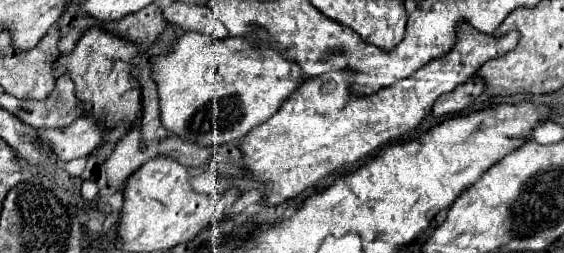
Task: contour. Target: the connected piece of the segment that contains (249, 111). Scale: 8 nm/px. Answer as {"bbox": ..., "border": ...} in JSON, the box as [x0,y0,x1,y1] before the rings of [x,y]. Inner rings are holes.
{"bbox":[151,32,301,146],"border":[[[185,32],[173,42],[171,48],[173,50],[169,54],[155,56],[151,64],[151,78],[157,84],[161,124],[171,134],[191,144],[211,146],[221,134],[223,134],[223,144],[241,140],[251,128],[271,118],[277,112],[279,104],[283,104],[283,100],[299,86],[301,72],[297,64],[283,60],[283,54],[275,52],[273,48],[267,46],[257,48],[247,40],[229,36],[221,42],[215,42],[199,32]]]}

